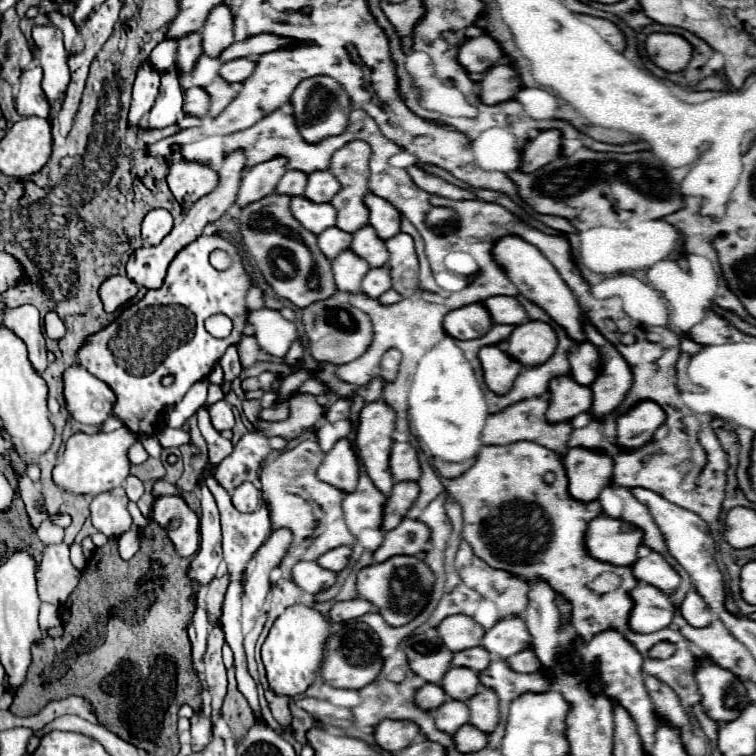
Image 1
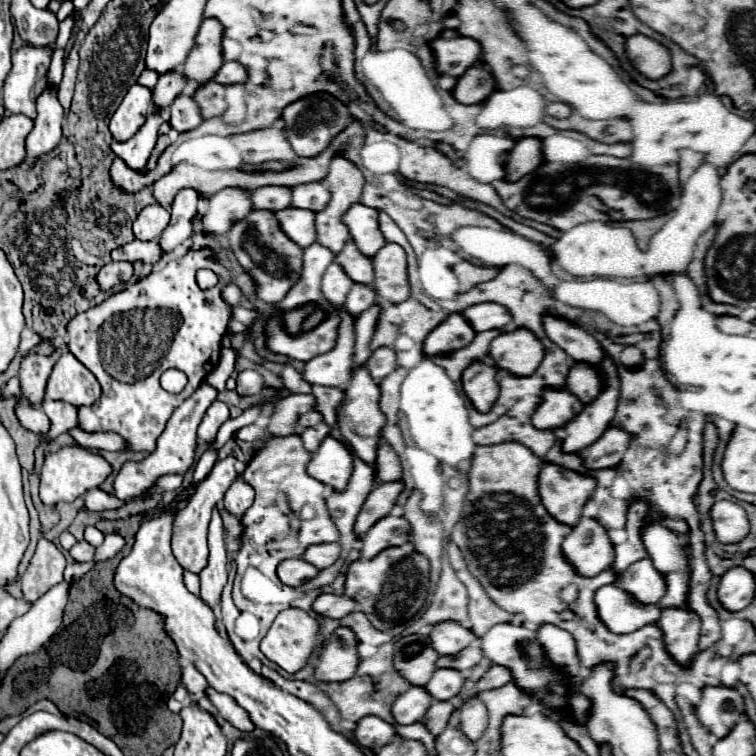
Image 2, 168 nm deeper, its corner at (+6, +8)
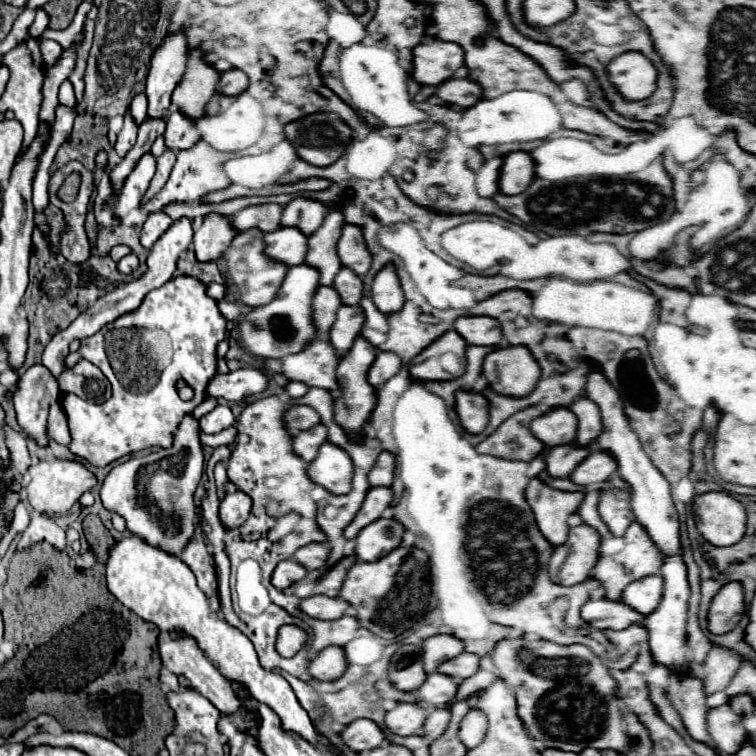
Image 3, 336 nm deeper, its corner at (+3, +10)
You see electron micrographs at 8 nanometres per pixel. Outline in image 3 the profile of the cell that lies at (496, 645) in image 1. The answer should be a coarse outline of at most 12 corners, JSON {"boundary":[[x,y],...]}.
{"boundary":[[581,644],[491,660],[537,750],[625,750],[617,684]]}

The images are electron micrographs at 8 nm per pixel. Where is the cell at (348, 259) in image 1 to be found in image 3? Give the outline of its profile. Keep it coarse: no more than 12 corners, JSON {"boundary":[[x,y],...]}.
{"boundary":[[333,286],[317,288],[317,332],[331,330],[341,298]]}

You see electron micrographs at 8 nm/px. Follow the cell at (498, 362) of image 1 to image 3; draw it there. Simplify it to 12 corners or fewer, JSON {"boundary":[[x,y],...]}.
{"boundary":[[457,392],[457,414],[469,434],[489,422],[489,402],[483,394]]}

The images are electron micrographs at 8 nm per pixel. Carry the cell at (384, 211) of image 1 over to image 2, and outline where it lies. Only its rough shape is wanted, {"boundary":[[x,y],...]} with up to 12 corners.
{"boundary":[[358,202],[344,214],[350,238],[366,258],[386,244],[378,212]]}

